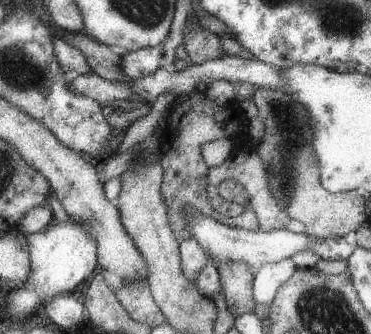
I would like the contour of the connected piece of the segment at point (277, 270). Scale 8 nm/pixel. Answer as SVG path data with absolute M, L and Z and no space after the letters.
M290 257L275 263L261 264L252 281L252 296L255 303L271 306L279 286L293 275L296 266Z

